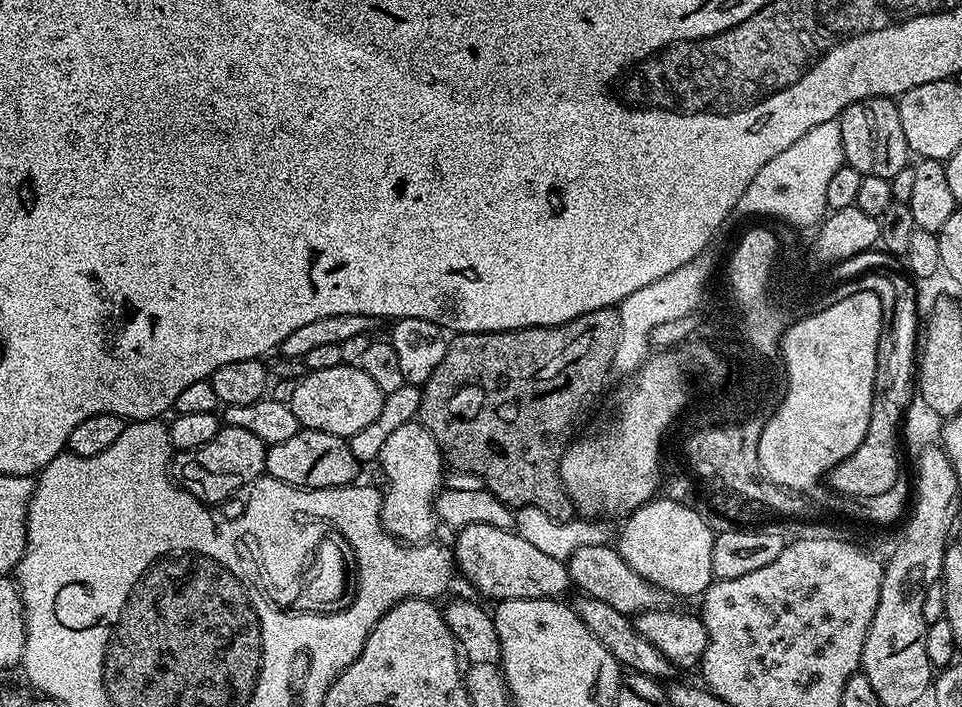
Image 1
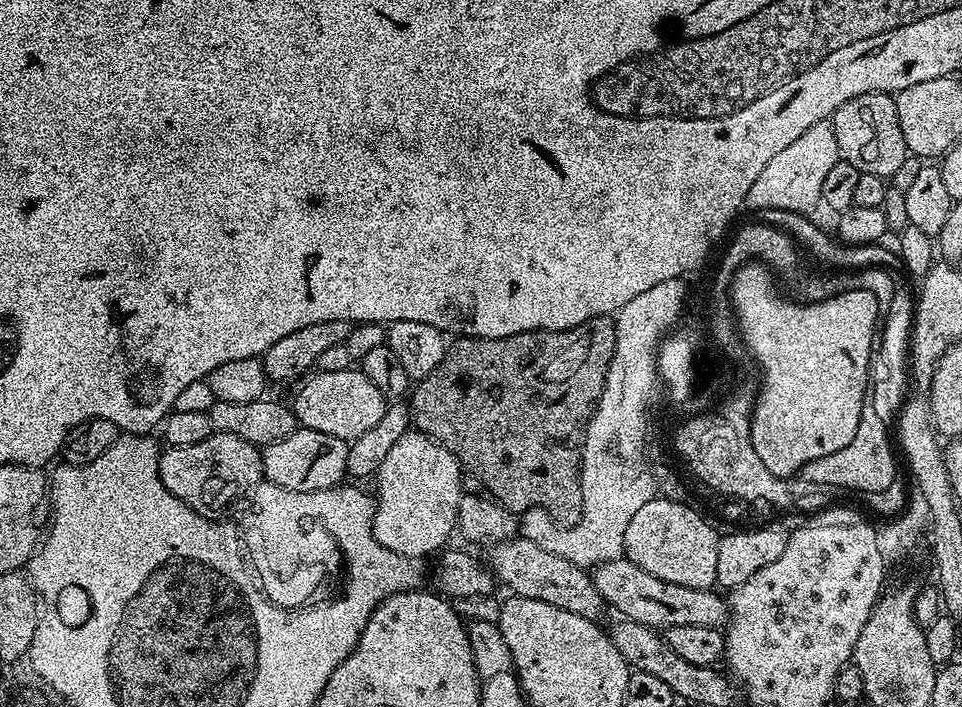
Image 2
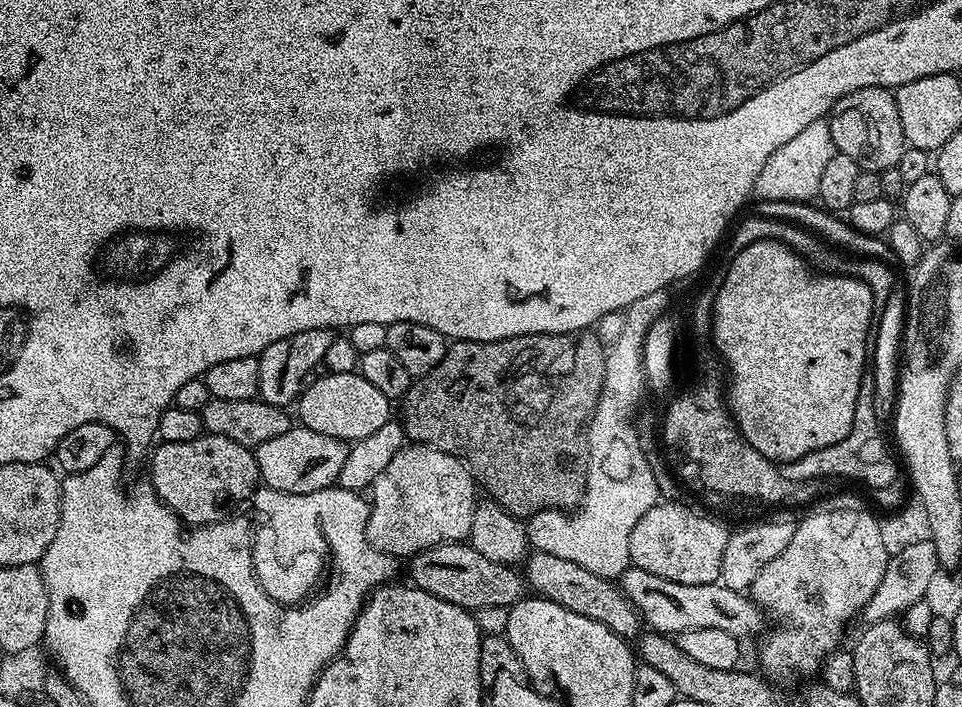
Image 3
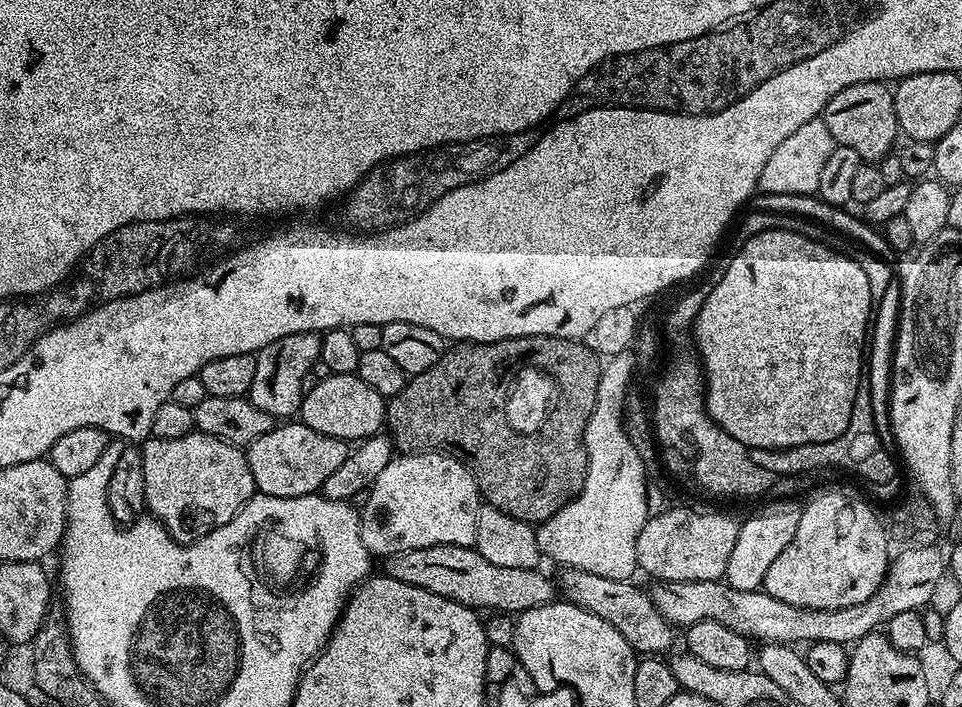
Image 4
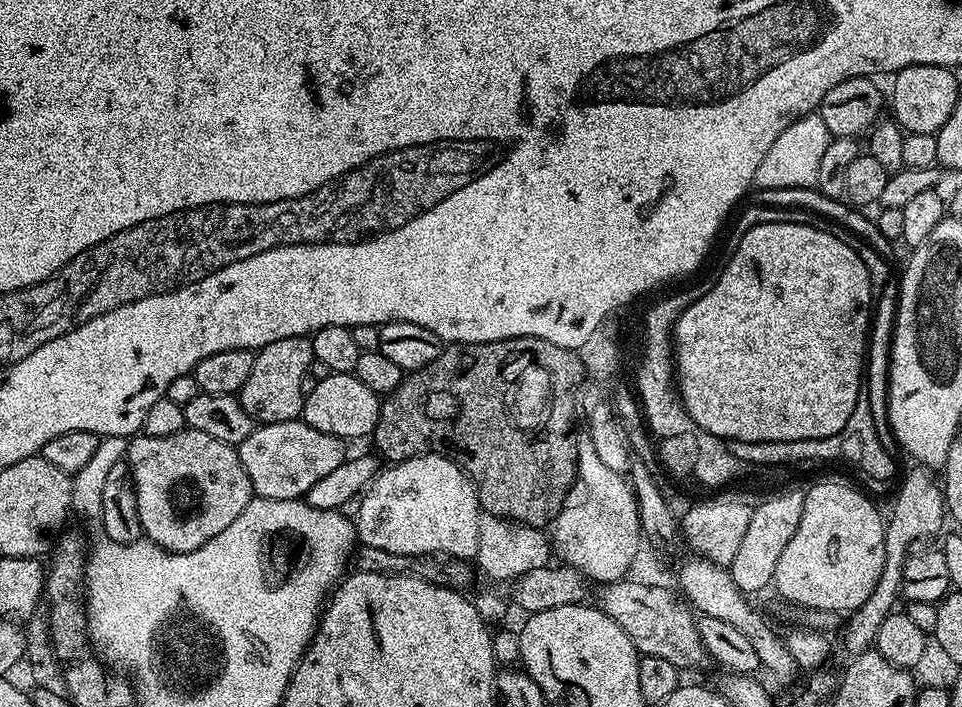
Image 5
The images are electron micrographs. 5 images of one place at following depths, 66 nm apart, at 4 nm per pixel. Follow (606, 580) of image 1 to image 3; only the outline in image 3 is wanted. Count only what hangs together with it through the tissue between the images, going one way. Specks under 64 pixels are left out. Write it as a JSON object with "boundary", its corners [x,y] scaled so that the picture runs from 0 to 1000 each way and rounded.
{"boundary":[[[655,801],[643,815],[642,825],[650,846],[661,859],[668,881],[679,894],[702,897],[713,891],[755,891],[755,897],[777,902],[789,901],[795,893],[795,867],[781,842],[759,835],[747,823],[709,829],[709,823],[696,823],[696,818],[684,818],[684,812],[676,812],[676,806]]]}

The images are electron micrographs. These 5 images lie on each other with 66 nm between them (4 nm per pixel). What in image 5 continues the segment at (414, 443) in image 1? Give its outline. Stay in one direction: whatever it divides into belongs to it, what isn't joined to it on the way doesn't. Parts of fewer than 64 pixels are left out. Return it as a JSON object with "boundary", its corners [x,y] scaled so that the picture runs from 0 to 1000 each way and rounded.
{"boundary":[[[442,639],[440,645],[431,645],[425,651],[414,651],[402,658],[403,663],[396,666],[391,678],[383,686],[380,694],[373,703],[374,726],[368,730],[370,757],[374,769],[380,772],[393,772],[393,778],[405,778],[405,784],[418,784],[419,786],[452,786],[454,789],[469,789],[471,792],[490,793],[497,778],[497,738],[501,728],[499,704],[495,694],[495,686],[488,679],[486,672],[476,661],[465,642],[456,639]]]}

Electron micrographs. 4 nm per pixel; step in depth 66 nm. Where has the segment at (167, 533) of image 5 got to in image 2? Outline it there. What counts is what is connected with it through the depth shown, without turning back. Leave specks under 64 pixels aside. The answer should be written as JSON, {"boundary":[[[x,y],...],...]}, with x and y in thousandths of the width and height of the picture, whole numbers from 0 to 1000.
{"boundary":[[[221,610],[203,631],[172,632],[166,642],[166,675],[168,687],[181,699],[193,716],[201,719],[208,730],[219,731],[229,727],[240,707],[261,697],[274,679],[272,638],[267,629],[247,620],[247,614]]]}

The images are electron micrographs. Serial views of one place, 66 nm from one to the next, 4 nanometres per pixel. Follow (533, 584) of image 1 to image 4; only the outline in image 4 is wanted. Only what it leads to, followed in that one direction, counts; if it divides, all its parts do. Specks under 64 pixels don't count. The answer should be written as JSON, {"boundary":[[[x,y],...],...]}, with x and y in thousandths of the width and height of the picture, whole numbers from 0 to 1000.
{"boundary":[[[589,801],[581,805],[580,837],[589,853],[601,857],[622,874],[626,880],[634,880],[651,908],[663,925],[690,925],[705,900],[701,895],[700,884],[695,883],[688,868],[680,857],[677,842],[669,837],[657,820],[639,820],[638,818],[626,818],[626,812],[613,812],[613,806],[601,806]]]}

